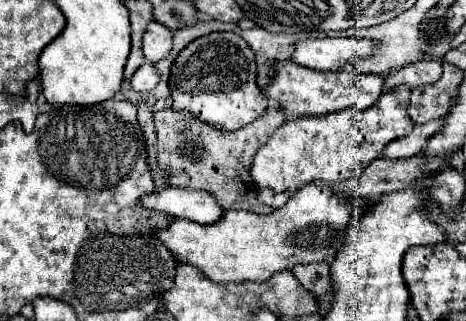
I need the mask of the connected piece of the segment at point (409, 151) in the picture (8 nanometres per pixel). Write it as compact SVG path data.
M432 120L428 124L414 126L414 130L408 136L398 138L384 148L384 158L402 160L402 158L418 156L420 150L424 150L424 142L428 142L428 138L436 134L436 130L440 130L440 120Z

